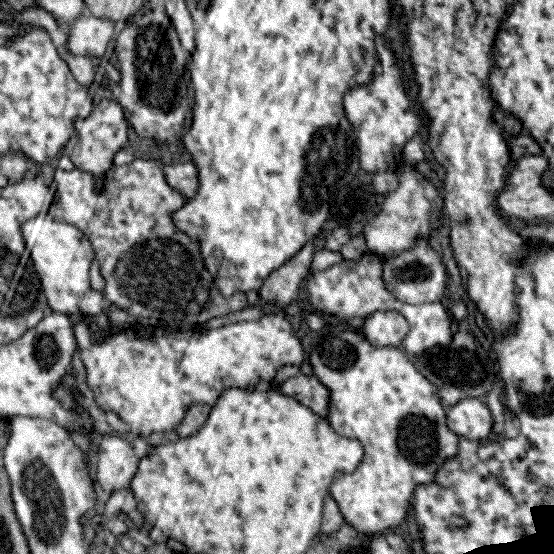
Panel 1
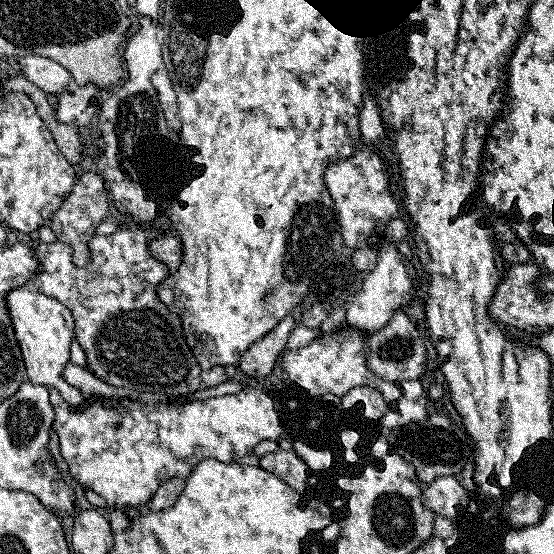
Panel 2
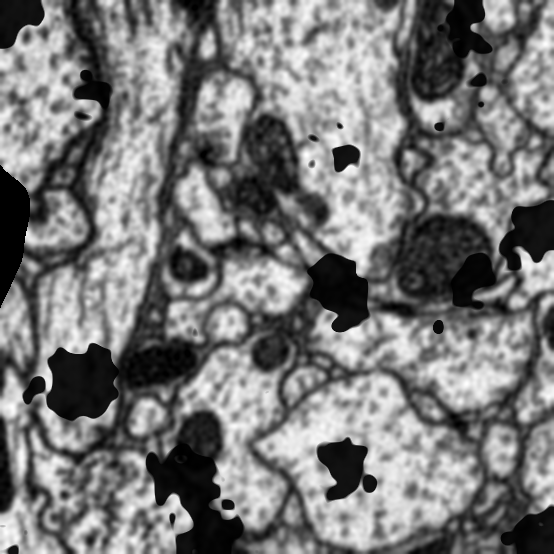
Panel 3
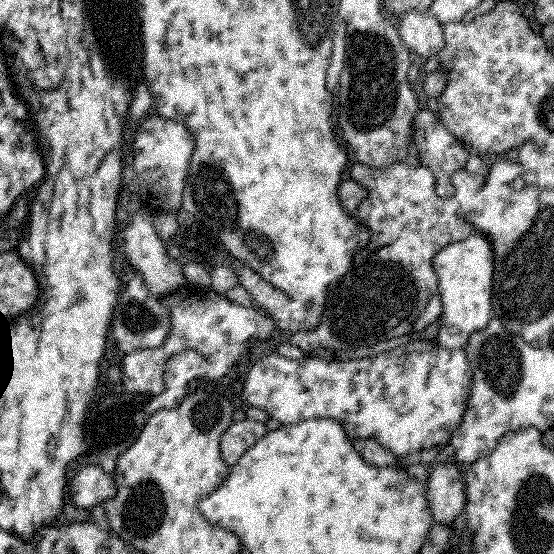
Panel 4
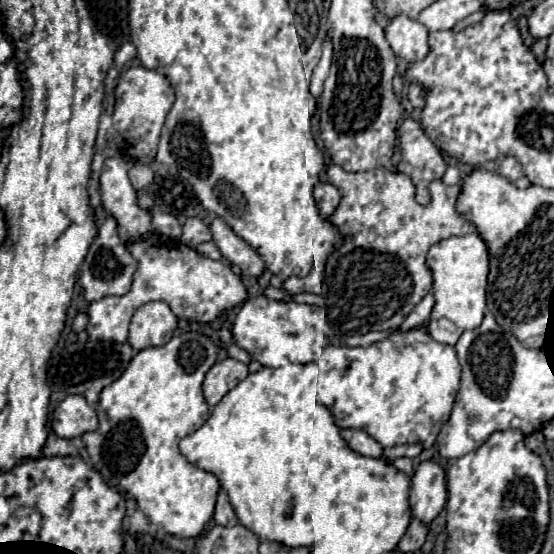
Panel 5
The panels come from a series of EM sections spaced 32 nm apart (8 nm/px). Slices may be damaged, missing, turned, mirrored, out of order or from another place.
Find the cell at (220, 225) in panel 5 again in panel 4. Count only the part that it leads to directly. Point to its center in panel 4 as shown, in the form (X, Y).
(265, 296)

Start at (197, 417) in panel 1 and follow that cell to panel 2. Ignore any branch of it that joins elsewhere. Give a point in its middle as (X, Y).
(167, 496)

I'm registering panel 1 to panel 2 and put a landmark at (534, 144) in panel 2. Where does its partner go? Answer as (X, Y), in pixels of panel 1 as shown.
(544, 36)

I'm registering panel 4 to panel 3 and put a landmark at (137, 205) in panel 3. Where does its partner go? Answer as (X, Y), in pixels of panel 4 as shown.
(85, 262)

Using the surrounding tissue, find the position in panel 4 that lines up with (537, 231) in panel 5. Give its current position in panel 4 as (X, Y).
(538, 230)

